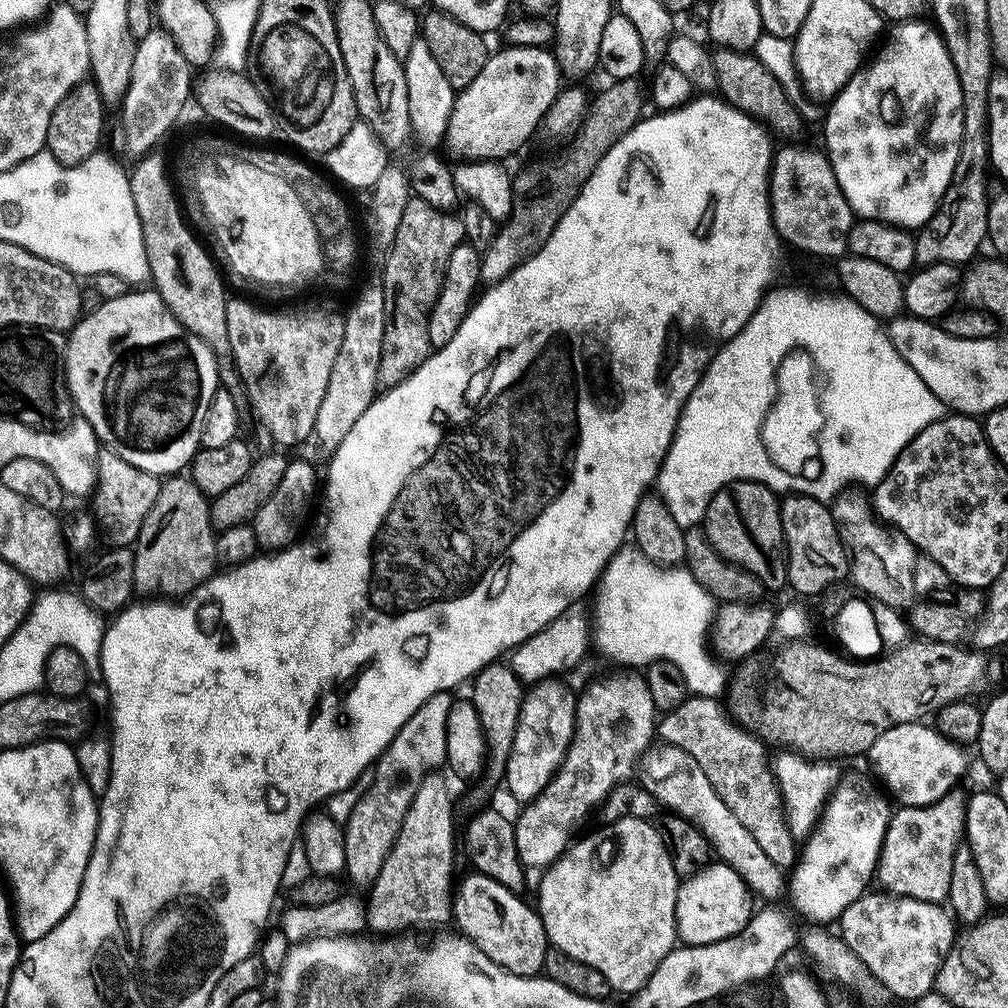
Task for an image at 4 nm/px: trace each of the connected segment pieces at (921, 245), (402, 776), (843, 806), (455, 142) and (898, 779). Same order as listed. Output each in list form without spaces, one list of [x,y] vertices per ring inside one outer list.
[[[959,160],[954,166],[952,185],[944,191],[936,213],[915,233],[917,265],[947,262],[960,266],[963,265],[963,260],[971,261],[977,255],[975,252],[979,250],[980,243],[985,243],[988,234],[990,194],[988,190],[984,190],[984,169],[986,164],[982,161]]]
[[[451,691],[434,694],[394,734],[394,738],[384,747],[379,760],[374,765],[371,784],[367,785],[363,796],[353,808],[344,829],[344,869],[356,884],[371,886],[382,870],[382,862],[390,854],[396,841],[402,818],[418,794],[418,786],[427,776],[445,767],[446,718],[454,702]]]
[[[848,776],[837,779],[811,832],[807,833],[804,853],[799,853],[790,872],[790,892],[792,904],[804,916],[812,920],[835,921],[865,892],[868,884],[878,872],[880,848],[884,845],[884,835],[888,823],[892,821],[893,805],[888,805],[886,797],[880,793],[881,785],[871,776]]]
[[[504,46],[501,52],[493,51],[489,55],[486,66],[482,66],[482,74],[470,82],[470,86],[459,89],[448,129],[444,132],[443,147],[460,162],[479,162],[482,160],[503,161],[503,156],[516,152],[541,127],[551,104],[562,89],[560,68],[556,64],[555,55],[547,47],[509,47]]]
[[[912,721],[910,723],[895,724],[892,728],[884,731],[878,739],[875,740],[874,746],[868,751],[868,758],[870,758],[875,770],[878,772],[877,777],[896,794],[898,801],[903,807],[920,807],[922,805],[933,804],[940,800],[950,792],[957,784],[955,784],[966,770],[966,758],[963,754],[965,752],[959,745],[953,744],[951,740],[945,739],[943,735],[937,732],[931,725],[924,726],[924,723],[919,721]]]

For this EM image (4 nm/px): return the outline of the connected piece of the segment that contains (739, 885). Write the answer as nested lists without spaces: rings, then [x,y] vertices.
[[[723,862],[709,863],[708,867],[693,876],[681,879],[676,890],[676,934],[685,945],[716,943],[722,939],[736,936],[748,924],[754,912],[754,905],[748,901],[750,892],[742,877],[730,865]]]

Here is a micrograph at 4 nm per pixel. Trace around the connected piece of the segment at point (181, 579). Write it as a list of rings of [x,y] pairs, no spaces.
[[[172,482],[161,483],[159,496],[155,499],[155,505],[151,508],[150,514],[146,516],[146,521],[142,524],[142,528],[139,531],[139,538],[134,545],[136,554],[134,558],[134,586],[136,587],[136,592],[139,593],[139,595],[144,595],[144,598],[184,598],[176,596],[184,596],[187,592],[188,595],[195,593],[196,589],[199,588],[201,584],[205,584],[218,568],[216,563],[216,534],[209,518],[210,504],[207,497],[198,490],[196,484],[191,482],[185,482],[185,484],[168,483]]]

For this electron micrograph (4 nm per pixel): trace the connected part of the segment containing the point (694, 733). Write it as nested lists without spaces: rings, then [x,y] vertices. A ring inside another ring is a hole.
[[[689,695],[688,700],[682,702],[682,706],[665,712],[659,717],[658,736],[659,739],[661,736],[661,741],[665,745],[672,745],[685,751],[690,758],[694,758],[698,762],[698,766],[702,768],[702,773],[706,774],[706,778],[710,780],[710,785],[720,795],[722,802],[728,804],[734,814],[737,815],[739,822],[742,822],[742,825],[746,826],[756,836],[758,845],[769,855],[769,858],[775,862],[777,867],[783,870],[793,867],[792,839],[794,839],[794,836],[791,831],[785,830],[783,832],[780,829],[779,822],[776,821],[779,816],[782,816],[782,795],[777,778],[770,767],[770,760],[764,757],[765,747],[753,733],[736,723],[735,719],[722,707],[719,699],[711,696]]]

